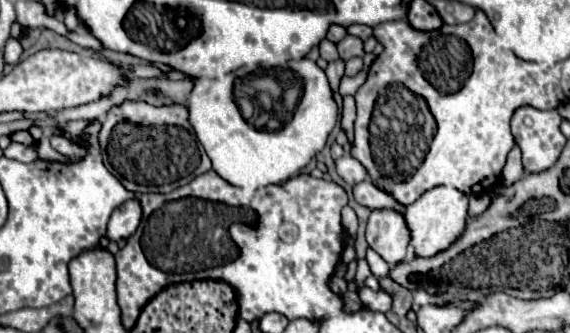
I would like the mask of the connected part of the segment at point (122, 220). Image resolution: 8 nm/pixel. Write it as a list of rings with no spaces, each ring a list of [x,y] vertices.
[[[127,199],[127,203],[119,205],[107,225],[107,237],[113,241],[119,239],[127,239],[135,233],[135,229],[139,227],[143,217],[143,209],[139,207],[139,199]]]

